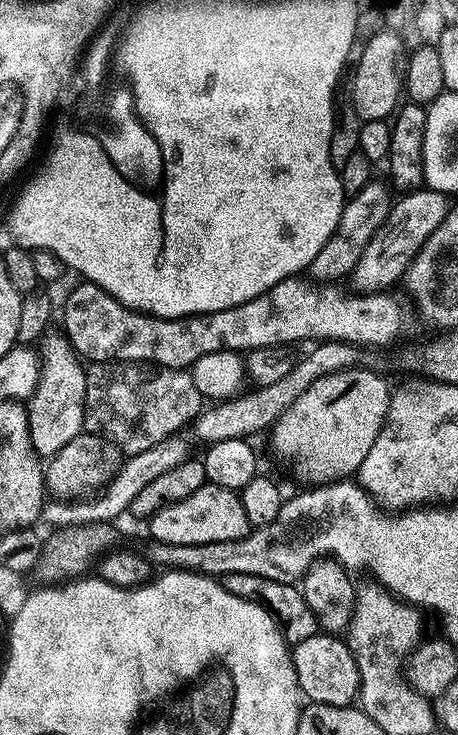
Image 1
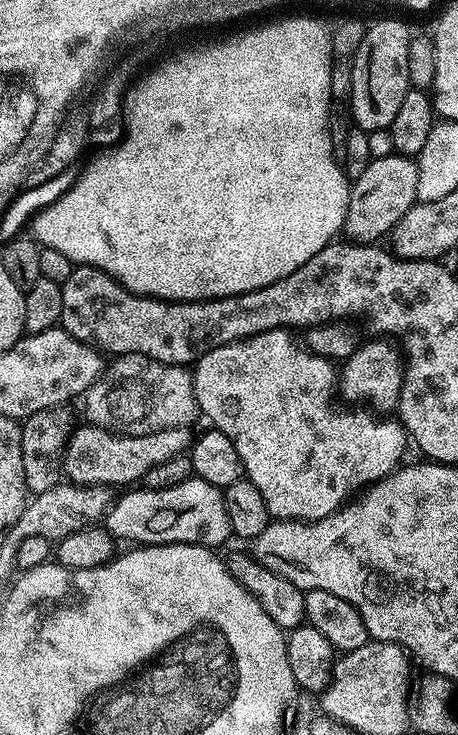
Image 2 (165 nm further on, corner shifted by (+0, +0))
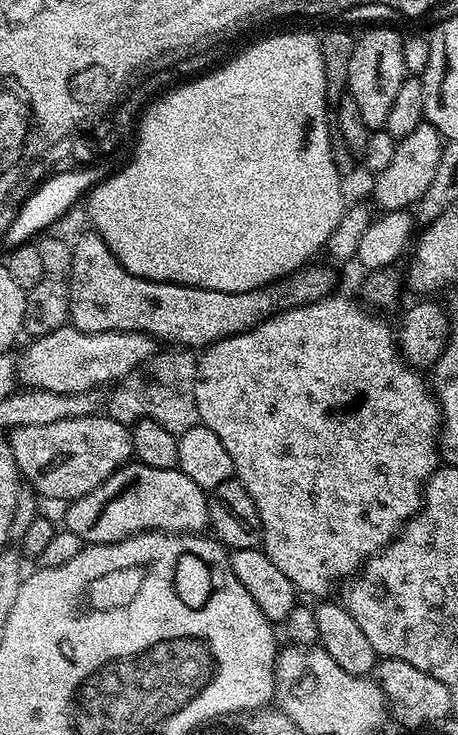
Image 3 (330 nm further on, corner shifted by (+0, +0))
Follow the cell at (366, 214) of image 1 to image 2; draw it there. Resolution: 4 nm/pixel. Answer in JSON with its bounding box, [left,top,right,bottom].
[343,155,422,244]

